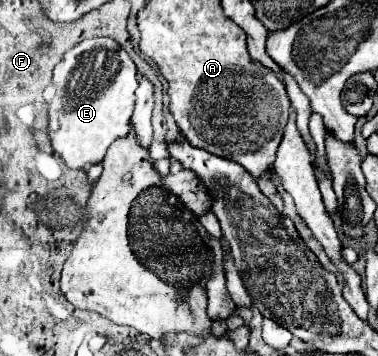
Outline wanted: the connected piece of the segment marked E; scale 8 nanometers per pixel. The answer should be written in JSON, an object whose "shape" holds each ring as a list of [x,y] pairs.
{"shape":[[[90,38],[64,54],[54,68],[52,84],[56,96],[48,106],[50,140],[68,168],[82,168],[102,162],[108,146],[128,134],[132,106],[136,102],[136,64],[112,38]]]}

